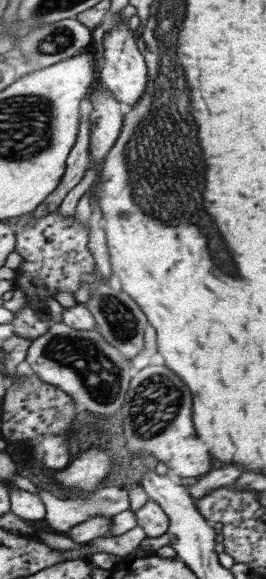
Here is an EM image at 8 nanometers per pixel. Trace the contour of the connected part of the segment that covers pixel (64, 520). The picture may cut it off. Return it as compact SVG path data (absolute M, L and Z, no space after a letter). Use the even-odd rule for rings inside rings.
M124 487L99 488L90 496L76 499L58 499L49 491L38 489L47 507L46 522L52 531L68 535L68 532L88 518L112 516L124 513L132 507L130 493Z

